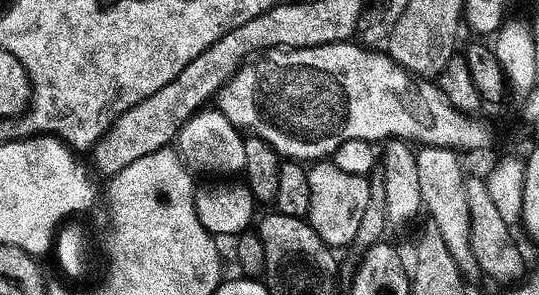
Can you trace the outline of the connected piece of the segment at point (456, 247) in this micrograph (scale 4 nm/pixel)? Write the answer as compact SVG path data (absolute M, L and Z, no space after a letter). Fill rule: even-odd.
M424 147L416 153L418 163L418 179L422 183L423 208L436 216L435 228L442 231L442 237L450 247L450 255L454 255L454 263L458 265L465 278L471 279L480 273L480 264L472 250L472 220L470 205L466 199L466 172L460 162L461 154L454 149Z

